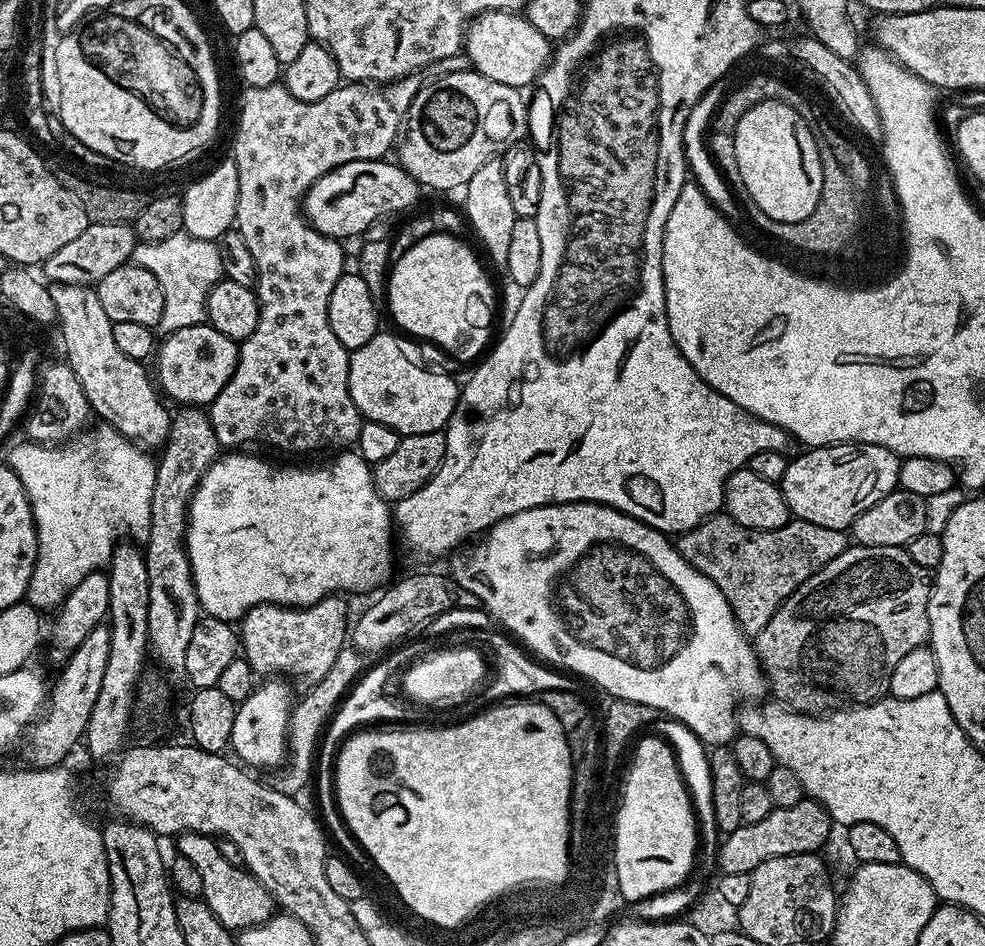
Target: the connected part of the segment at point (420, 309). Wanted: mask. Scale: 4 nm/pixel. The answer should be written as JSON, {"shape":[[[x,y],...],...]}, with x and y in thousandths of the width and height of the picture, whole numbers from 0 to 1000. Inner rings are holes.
{"shape":[[[442,245],[416,260],[396,284],[393,321],[399,336],[416,354],[455,368],[463,381],[482,382],[496,367],[504,313],[482,264],[467,249]]]}

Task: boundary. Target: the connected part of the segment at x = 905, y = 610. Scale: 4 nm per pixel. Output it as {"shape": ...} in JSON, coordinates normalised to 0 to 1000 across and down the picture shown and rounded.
{"shape":[[[866,574],[858,584],[851,586],[847,594],[843,594],[835,603],[830,603],[802,632],[798,632],[792,638],[792,644],[774,662],[774,666],[765,674],[768,695],[772,698],[772,706],[776,709],[778,727],[781,733],[785,732],[787,739],[791,741],[797,749],[806,753],[818,753],[821,755],[836,755],[846,752],[850,746],[868,746],[871,744],[884,744],[887,740],[902,736],[902,718],[904,712],[908,712],[908,704],[912,704],[919,691],[924,691],[924,687],[937,685],[943,680],[944,653],[942,652],[942,642],[944,641],[944,628],[946,627],[947,610],[943,601],[932,598],[922,585],[921,578],[912,577],[879,577],[878,575]]]}

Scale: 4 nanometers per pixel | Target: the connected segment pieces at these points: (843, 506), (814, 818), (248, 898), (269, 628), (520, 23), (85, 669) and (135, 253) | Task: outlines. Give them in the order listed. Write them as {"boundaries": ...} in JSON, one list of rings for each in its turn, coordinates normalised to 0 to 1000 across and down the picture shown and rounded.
{"boundaries":[[[[843,469],[840,474],[820,474],[813,482],[804,482],[798,501],[791,510],[800,532],[801,542],[807,549],[826,552],[826,556],[843,556],[843,560],[856,562],[864,559],[871,543],[879,543],[887,531],[895,531],[899,522],[911,519],[914,510],[915,483],[890,469]]],[[[817,844],[806,852],[785,853],[774,869],[752,871],[749,877],[738,881],[730,893],[730,921],[734,924],[761,924],[782,907],[798,907],[802,903],[831,902],[847,876],[845,863],[829,846]]],[[[188,879],[178,892],[178,900],[184,905],[193,907],[193,911],[197,911],[197,916],[205,923],[207,942],[205,950],[213,958],[221,975],[225,975],[225,979],[237,983],[253,981],[270,975],[278,967],[278,948],[274,940],[245,914],[229,911],[229,907],[225,907],[223,902],[222,891],[214,883],[205,879]]],[[[334,628],[322,638],[313,638],[309,643],[294,643],[287,638],[263,638],[248,648],[242,660],[242,681],[248,697],[254,700],[261,716],[291,717],[297,724],[301,722],[311,723],[310,725],[327,721],[355,672],[355,651],[353,655],[353,638],[349,634],[352,633],[348,629]]],[[[490,13],[475,26],[473,35],[473,58],[478,71],[502,87],[510,87],[519,93],[535,94],[545,88],[546,81],[558,67],[558,43],[531,16],[524,13]]],[[[104,658],[68,695],[69,703],[61,710],[57,724],[52,724],[47,740],[47,752],[27,771],[24,799],[35,812],[56,812],[66,807],[65,802],[77,791],[77,785],[86,781],[89,760],[95,742],[99,742],[99,729],[104,729],[104,712],[108,712],[108,696],[112,696],[114,665]]],[[[184,243],[173,252],[157,254],[151,258],[139,257],[134,265],[133,278],[144,281],[160,294],[164,302],[164,336],[160,347],[170,353],[198,342],[208,341],[211,333],[211,312],[226,293],[223,260],[220,255],[197,252]]]]}

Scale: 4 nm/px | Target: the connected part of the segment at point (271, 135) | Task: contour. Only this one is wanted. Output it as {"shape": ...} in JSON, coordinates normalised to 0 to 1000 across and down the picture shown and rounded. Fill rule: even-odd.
{"shape":[[[419,78],[389,91],[375,91],[370,87],[349,87],[335,99],[331,99],[331,104],[323,104],[323,108],[307,108],[303,104],[298,104],[298,99],[294,99],[294,95],[284,87],[274,91],[249,92],[247,94],[248,103],[244,106],[244,128],[240,131],[240,149],[237,150],[236,161],[234,161],[234,167],[239,171],[242,180],[242,214],[240,215],[238,241],[239,244],[246,247],[250,260],[254,263],[254,268],[258,268],[258,281],[260,282],[260,303],[258,308],[264,320],[264,331],[262,332],[262,345],[258,349],[258,353],[254,353],[254,357],[243,360],[244,373],[234,404],[229,404],[229,408],[225,408],[225,416],[221,416],[221,421],[217,421],[217,425],[210,432],[213,446],[217,450],[217,459],[223,470],[228,475],[243,475],[245,471],[251,470],[248,469],[251,465],[265,465],[266,468],[277,469],[278,473],[285,474],[288,478],[321,478],[324,474],[353,476],[360,470],[368,441],[363,429],[359,429],[359,425],[355,421],[355,408],[353,407],[353,377],[355,372],[354,369],[347,366],[347,362],[343,362],[339,349],[335,349],[335,336],[333,335],[335,311],[339,307],[343,294],[350,291],[350,259],[335,249],[327,248],[326,245],[319,243],[316,237],[311,235],[311,229],[307,223],[307,212],[319,191],[327,188],[335,180],[360,169],[391,168],[395,164],[394,160],[397,156],[399,160],[403,155],[404,145],[407,143],[412,130],[416,112],[428,91],[426,82],[425,79]]]}

